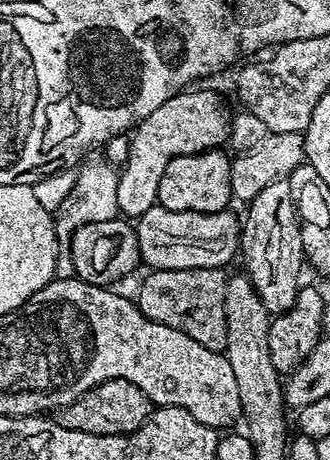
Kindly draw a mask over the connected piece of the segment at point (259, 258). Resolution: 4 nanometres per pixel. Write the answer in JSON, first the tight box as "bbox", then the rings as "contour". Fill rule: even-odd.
{"bbox":[240,181,304,316],"contour":[[[289,181],[268,184],[268,188],[253,198],[245,210],[246,218],[244,214],[240,222],[240,262],[242,258],[246,265],[244,273],[256,288],[264,308],[270,315],[277,316],[292,308],[304,282],[302,237]]]}

